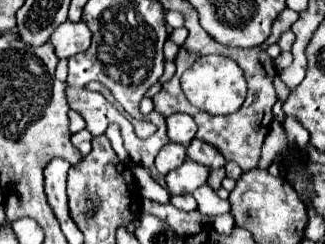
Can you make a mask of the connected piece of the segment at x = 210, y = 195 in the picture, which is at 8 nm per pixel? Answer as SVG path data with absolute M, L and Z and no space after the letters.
M202 185L194 191L194 199L198 203L198 211L202 215L220 215L230 211L230 203L220 199L208 185Z

